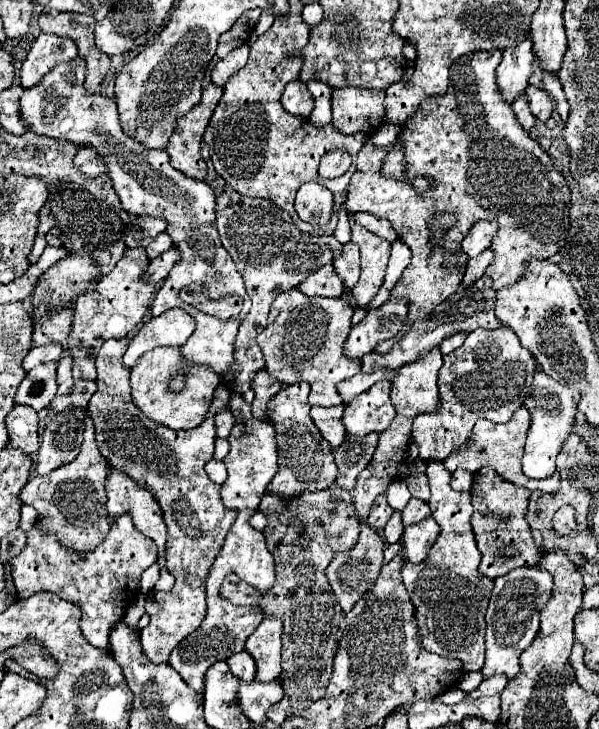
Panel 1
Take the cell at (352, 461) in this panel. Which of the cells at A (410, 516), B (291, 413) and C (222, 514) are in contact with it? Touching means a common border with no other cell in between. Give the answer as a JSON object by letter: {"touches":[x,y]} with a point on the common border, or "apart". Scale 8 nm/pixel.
{"A":"apart","B":{"touches":[336,466]},"C":"apart"}

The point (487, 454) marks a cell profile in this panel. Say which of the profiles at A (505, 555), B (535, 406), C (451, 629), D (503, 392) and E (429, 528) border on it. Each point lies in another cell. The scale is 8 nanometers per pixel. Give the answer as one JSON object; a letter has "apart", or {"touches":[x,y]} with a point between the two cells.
{"A":{"touches":[502,477]},"B":{"touches":[523,451]},"C":{"touches":[446,467]},"D":{"touches":[473,428]},"E":"apart"}

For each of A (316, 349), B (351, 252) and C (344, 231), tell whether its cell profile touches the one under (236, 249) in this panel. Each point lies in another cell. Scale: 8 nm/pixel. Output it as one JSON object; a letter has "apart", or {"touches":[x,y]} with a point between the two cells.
{"A":{"touches":[267,324]},"B":{"touches":[338,253]},"C":{"touches":[338,239]}}

